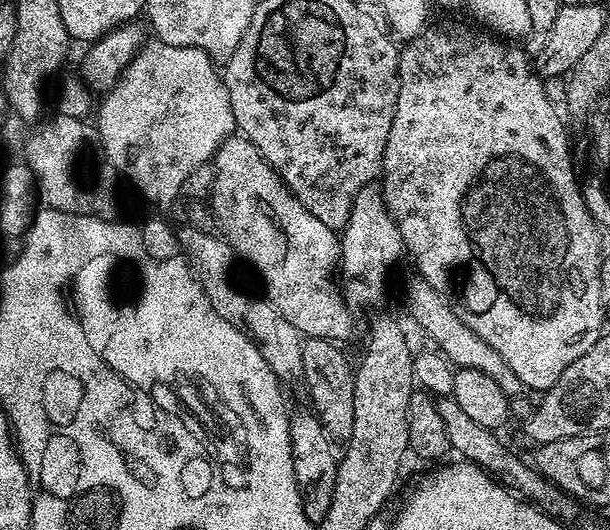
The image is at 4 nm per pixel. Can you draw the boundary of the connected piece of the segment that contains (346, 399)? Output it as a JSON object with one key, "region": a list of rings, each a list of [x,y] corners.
{"region":[[[320,337],[306,338],[301,349],[304,365],[302,378],[309,389],[312,410],[319,417],[321,425],[334,444],[346,444],[351,437],[351,431],[354,430],[355,377],[349,373],[352,362],[345,357],[340,346]]]}

